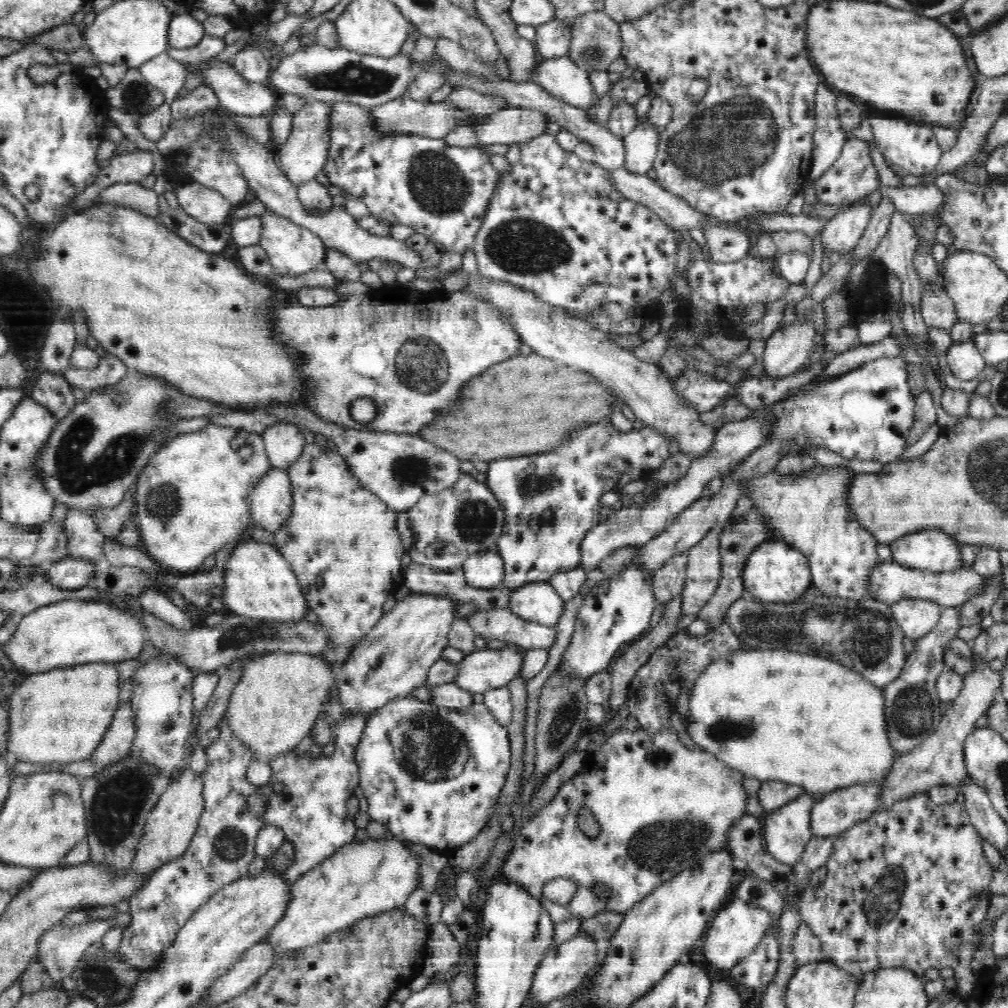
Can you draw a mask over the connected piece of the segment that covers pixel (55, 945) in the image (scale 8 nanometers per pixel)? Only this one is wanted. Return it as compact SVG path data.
M118 913L114 918L110 918L110 920L88 920L71 927L62 924L52 926L50 930L46 930L39 937L38 961L36 962L36 966L44 968L54 982L62 981L63 978L71 976L74 970L76 970L88 946L92 946L94 943L100 944L106 932L110 928L114 928L114 926L125 928L129 924L130 919L131 916L129 913Z

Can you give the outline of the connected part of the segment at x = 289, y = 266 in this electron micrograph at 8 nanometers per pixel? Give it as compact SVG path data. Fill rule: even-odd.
M268 208L259 217L262 221L259 246L268 254L277 278L302 278L310 272L322 270L322 264L327 260L327 249L318 235Z

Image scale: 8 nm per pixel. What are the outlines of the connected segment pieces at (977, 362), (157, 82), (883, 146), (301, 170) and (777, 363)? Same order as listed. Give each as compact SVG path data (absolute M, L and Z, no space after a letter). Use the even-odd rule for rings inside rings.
M972 339L953 342L946 352L946 358L952 374L960 380L976 378L987 365Z
M165 52L141 64L138 72L164 94L168 104L175 100L190 75L182 63L170 58Z
M889 115L871 118L870 127L872 127L878 150L882 152L885 160L897 164L896 166L902 167L910 175L924 176L938 166L943 152L936 142L930 125L919 125L902 117Z
M314 101L306 103L293 116L290 137L281 146L278 158L280 169L297 188L308 180L314 180L326 164L330 144L330 114L330 106L322 101Z
M799 317L784 329L776 329L766 340L764 376L777 379L800 369L812 352L816 334L814 322Z

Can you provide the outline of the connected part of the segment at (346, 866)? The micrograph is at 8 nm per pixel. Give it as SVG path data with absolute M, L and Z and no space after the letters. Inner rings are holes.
M368 836L363 841L355 841L341 846L331 857L319 862L310 872L300 876L289 889L289 900L285 912L278 924L267 934L265 942L273 948L275 954L284 950L293 950L292 955L318 946L328 935L334 934L357 920L372 916L390 909L404 908L409 894L420 886L418 874L419 862L406 848L405 841L393 837L384 840L372 840Z

